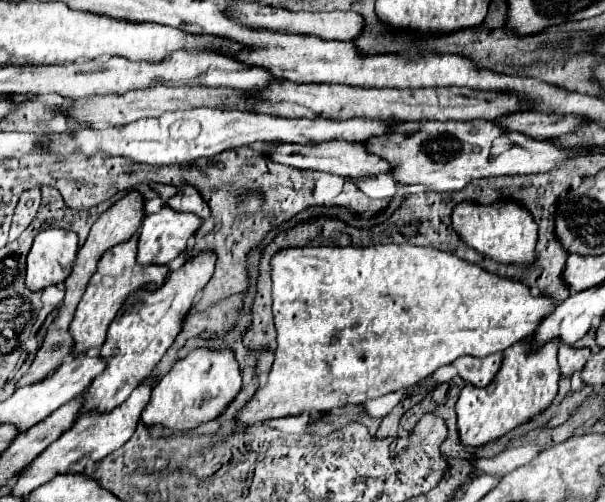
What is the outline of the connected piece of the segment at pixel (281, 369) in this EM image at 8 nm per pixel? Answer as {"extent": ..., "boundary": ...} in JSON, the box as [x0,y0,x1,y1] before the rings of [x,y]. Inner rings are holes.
{"extent":[208,245,556,447],"boundary":[[[372,245],[372,247],[302,247],[282,249],[272,257],[272,297],[276,319],[276,359],[252,399],[234,415],[232,425],[218,429],[208,447],[220,445],[236,431],[278,417],[330,413],[344,405],[364,405],[370,399],[400,391],[430,377],[438,367],[462,355],[486,357],[528,339],[556,309],[548,295],[532,295],[530,287],[484,271],[434,247]]]}

